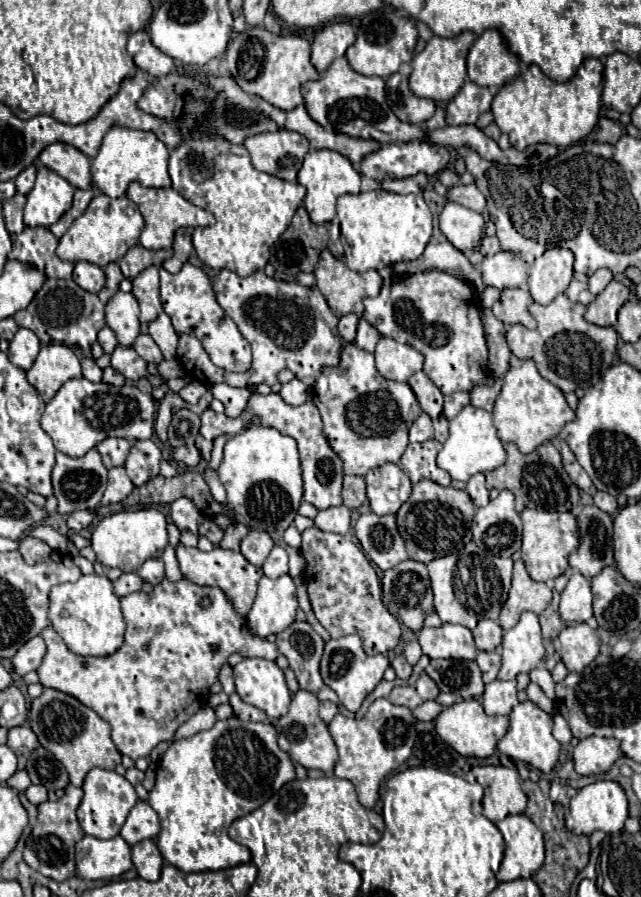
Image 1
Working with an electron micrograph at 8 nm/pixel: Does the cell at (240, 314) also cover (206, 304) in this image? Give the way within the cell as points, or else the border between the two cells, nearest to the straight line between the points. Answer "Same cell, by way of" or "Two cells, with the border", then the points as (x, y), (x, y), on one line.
Two cells, with the border (249, 368), (252, 362), (249, 343), (245, 340), (242, 333), (238, 331), (234, 321), (224, 313), (220, 304), (217, 304), (211, 280)

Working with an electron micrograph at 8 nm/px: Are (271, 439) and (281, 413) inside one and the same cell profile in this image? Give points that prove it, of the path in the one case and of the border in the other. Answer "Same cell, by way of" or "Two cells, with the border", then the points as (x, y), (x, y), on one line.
Two cells, with the border (252, 423), (273, 427), (282, 435), (287, 435), (296, 440), (303, 479), (303, 499)

